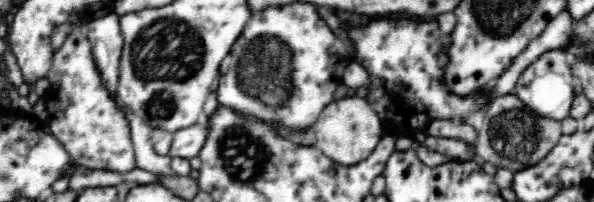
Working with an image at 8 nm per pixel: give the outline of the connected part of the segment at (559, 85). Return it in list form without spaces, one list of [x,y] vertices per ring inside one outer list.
[[[552,49],[542,53],[532,65],[528,65],[515,83],[517,96],[538,115],[561,122],[566,119],[575,98],[574,86],[577,82],[572,75],[570,62],[564,49]]]

